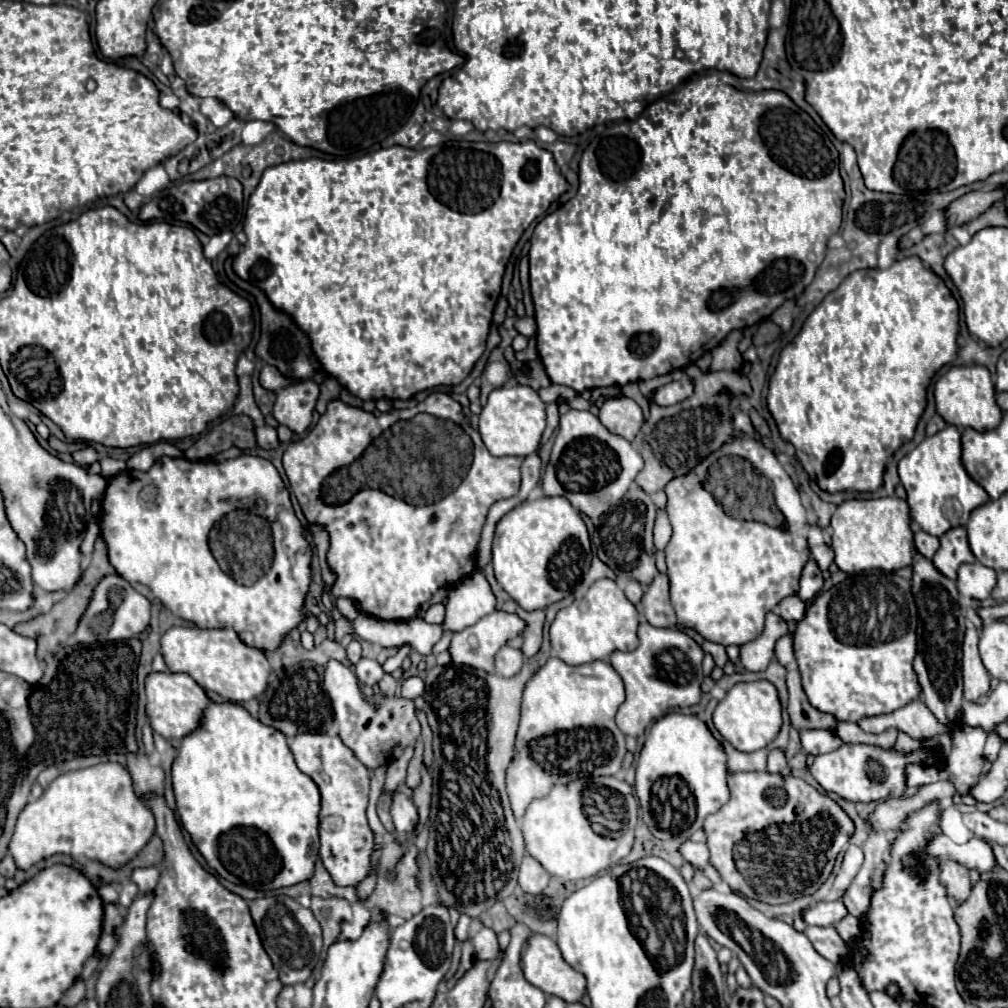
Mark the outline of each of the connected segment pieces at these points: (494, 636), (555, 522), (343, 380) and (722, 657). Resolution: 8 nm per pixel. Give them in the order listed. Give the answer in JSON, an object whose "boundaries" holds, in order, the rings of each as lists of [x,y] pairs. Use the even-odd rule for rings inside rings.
{"boundaries":[[[[493,611],[481,617],[475,625],[465,627],[459,633],[453,633],[449,643],[451,659],[455,665],[469,665],[473,669],[485,669],[487,673],[493,673],[493,653],[497,653],[497,649],[501,649],[501,645],[505,645],[511,637],[519,635],[523,627],[525,623],[517,615],[505,613],[505,611]]],[[[541,497],[511,509],[495,527],[493,567],[499,585],[525,611],[565,599],[591,565],[587,527],[565,497]]],[[[459,139],[459,175],[457,175],[457,143],[447,141],[437,147],[427,149],[409,149],[401,145],[393,145],[387,149],[379,149],[375,153],[327,161],[327,159],[299,159],[281,163],[275,167],[267,167],[261,175],[259,185],[249,197],[247,217],[245,217],[245,235],[247,241],[243,249],[237,253],[233,261],[235,273],[263,289],[277,305],[277,309],[285,309],[305,333],[309,333],[313,341],[313,353],[321,361],[321,367],[335,377],[343,387],[347,387],[353,395],[361,399],[409,399],[419,391],[427,391],[441,385],[457,385],[461,383],[477,363],[477,359],[485,351],[485,341],[492,325],[493,311],[501,297],[501,285],[505,268],[512,251],[523,235],[523,231],[541,215],[547,213],[549,205],[568,189],[565,177],[559,173],[555,159],[549,151],[541,149],[535,141],[521,143],[479,143]]],[[[705,641],[705,643],[703,643],[703,649],[705,649],[707,653],[711,653],[711,655],[713,655],[716,666],[721,668],[725,666],[728,661],[728,656],[723,645],[717,645],[717,643],[709,643],[709,641]]]]}

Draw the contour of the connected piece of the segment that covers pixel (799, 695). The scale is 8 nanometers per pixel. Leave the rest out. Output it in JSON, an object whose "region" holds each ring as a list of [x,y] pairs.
{"region":[[[797,663],[787,665],[787,687],[789,687],[789,717],[795,729],[831,729],[835,731],[837,719],[829,713],[817,711],[809,701],[801,685],[801,675]]]}

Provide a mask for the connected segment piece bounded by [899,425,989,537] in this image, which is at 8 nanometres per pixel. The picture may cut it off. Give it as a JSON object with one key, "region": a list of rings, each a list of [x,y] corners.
{"region":[[[953,425],[925,437],[911,453],[899,461],[899,477],[907,491],[911,519],[927,533],[941,537],[945,531],[965,525],[969,513],[989,501],[987,491],[975,483],[961,461],[961,431]]]}

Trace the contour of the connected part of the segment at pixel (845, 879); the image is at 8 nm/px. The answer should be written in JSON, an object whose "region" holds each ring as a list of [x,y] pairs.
{"region":[[[849,845],[847,851],[843,853],[843,863],[841,863],[841,869],[839,869],[837,879],[835,879],[835,889],[847,889],[849,883],[853,881],[853,877],[859,873],[861,865],[863,865],[861,847]]]}

